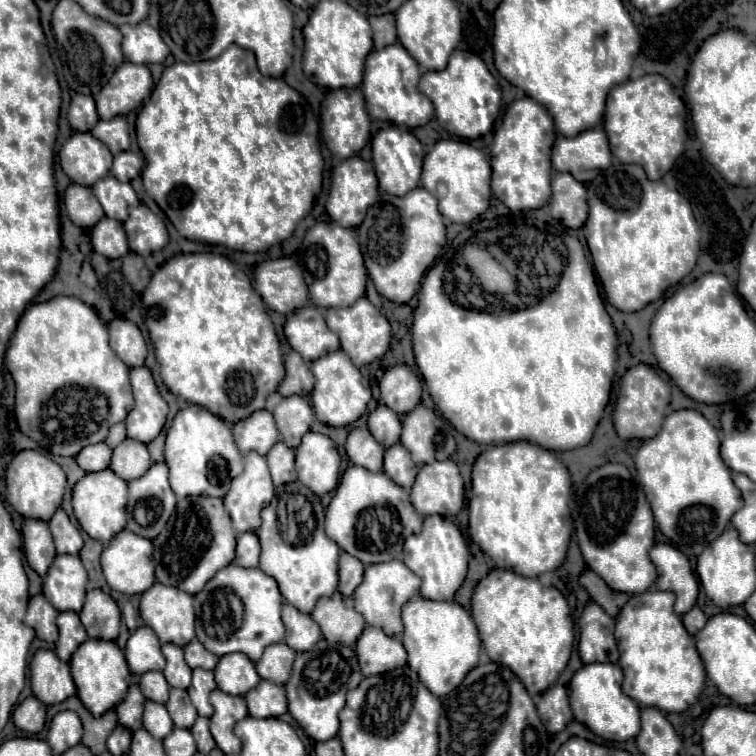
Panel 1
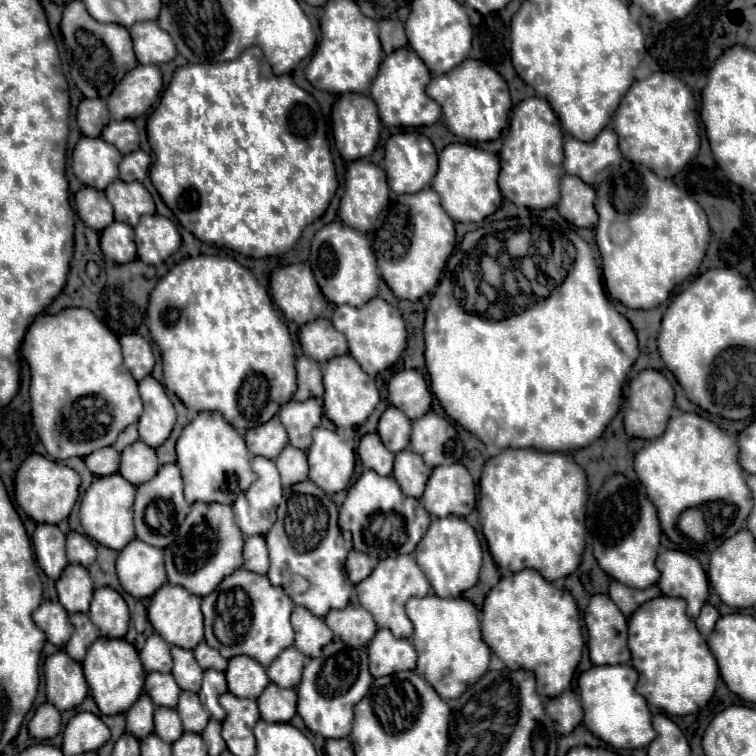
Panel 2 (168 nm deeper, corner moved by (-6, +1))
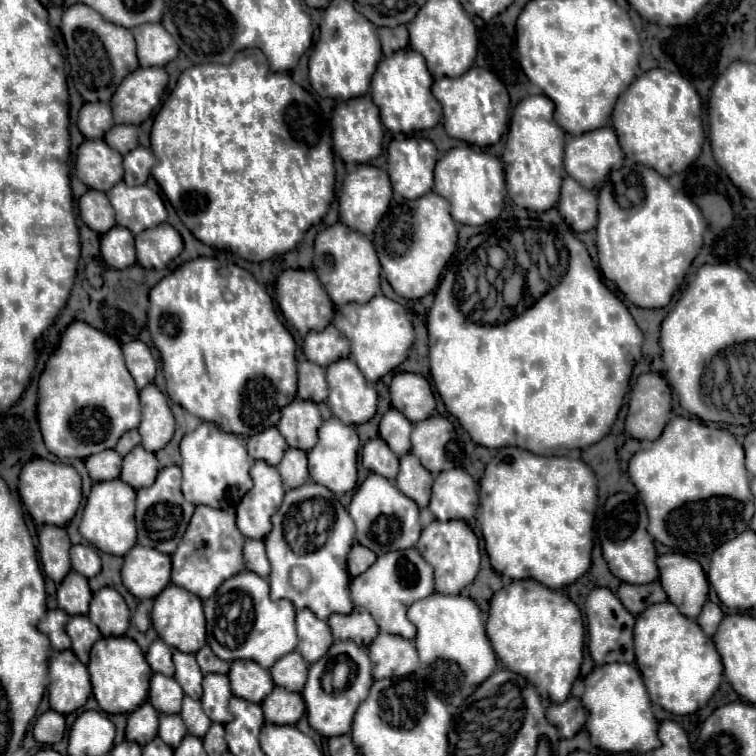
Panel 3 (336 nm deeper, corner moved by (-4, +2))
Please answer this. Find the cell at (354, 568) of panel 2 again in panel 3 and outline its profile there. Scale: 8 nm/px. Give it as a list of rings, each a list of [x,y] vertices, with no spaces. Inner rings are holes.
[[[354,544],[352,550],[350,550],[350,556],[348,556],[348,572],[352,578],[360,576],[362,572],[366,572],[366,568],[370,568],[370,564],[374,564],[376,560],[376,554],[366,548],[366,546],[360,546],[360,544]]]

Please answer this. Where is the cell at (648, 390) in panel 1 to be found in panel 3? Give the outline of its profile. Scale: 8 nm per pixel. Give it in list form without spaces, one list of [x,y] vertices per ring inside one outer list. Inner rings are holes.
[[[642,374],[630,392],[626,432],[636,440],[656,440],[670,416],[672,394],[660,374]]]

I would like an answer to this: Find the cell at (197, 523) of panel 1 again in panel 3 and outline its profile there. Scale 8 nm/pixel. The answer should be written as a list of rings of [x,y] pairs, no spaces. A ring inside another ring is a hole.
[[[196,506],[190,528],[186,528],[182,544],[172,554],[172,582],[180,588],[186,588],[188,592],[194,592],[200,600],[210,598],[224,580],[244,570],[244,542],[246,538],[238,532],[236,526],[234,508],[216,510],[210,506]]]

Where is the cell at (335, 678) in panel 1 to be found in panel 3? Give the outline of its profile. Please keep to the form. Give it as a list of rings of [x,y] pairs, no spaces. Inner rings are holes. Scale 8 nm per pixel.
[[[334,642],[334,646],[330,648],[330,652],[326,656],[322,656],[318,662],[310,664],[308,682],[302,690],[310,726],[324,736],[348,734],[352,728],[352,716],[354,716],[358,704],[366,698],[366,692],[370,690],[372,682],[374,682],[372,680],[372,664],[370,664],[368,652],[364,648],[358,648],[354,642],[350,644],[350,650],[348,650],[348,642]],[[338,656],[340,656],[340,660],[350,660],[350,676],[348,676],[350,684],[342,690],[336,690],[332,686],[332,668],[338,662]]]

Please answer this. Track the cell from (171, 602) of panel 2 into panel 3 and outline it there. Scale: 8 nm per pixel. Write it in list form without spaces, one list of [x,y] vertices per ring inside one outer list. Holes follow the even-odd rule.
[[[174,584],[166,586],[156,598],[154,598],[154,610],[152,610],[152,624],[154,630],[166,644],[180,652],[196,654],[206,644],[206,620],[202,610],[202,600],[184,588],[178,588]]]

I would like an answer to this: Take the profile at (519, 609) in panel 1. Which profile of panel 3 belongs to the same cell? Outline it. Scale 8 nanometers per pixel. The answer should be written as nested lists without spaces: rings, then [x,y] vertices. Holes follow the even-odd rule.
[[[512,582],[510,586],[504,586],[500,592],[494,594],[490,600],[490,610],[488,610],[488,622],[486,622],[486,634],[490,636],[492,648],[498,654],[498,658],[504,662],[504,666],[526,680],[530,680],[546,702],[560,704],[570,696],[570,688],[574,680],[580,674],[582,666],[582,648],[584,648],[584,622],[578,606],[564,596],[558,590],[546,588],[538,582]]]

